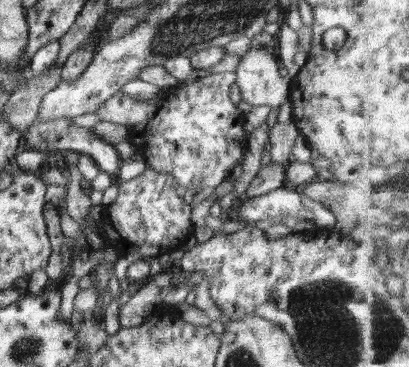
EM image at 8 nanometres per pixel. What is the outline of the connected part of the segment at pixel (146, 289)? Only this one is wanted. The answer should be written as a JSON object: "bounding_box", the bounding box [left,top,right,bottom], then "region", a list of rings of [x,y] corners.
{"bounding_box":[119,284,160,329],"region":[[[150,284],[134,287],[119,307],[120,329],[142,324],[148,307],[154,307],[160,303],[159,291],[156,285]]]}

